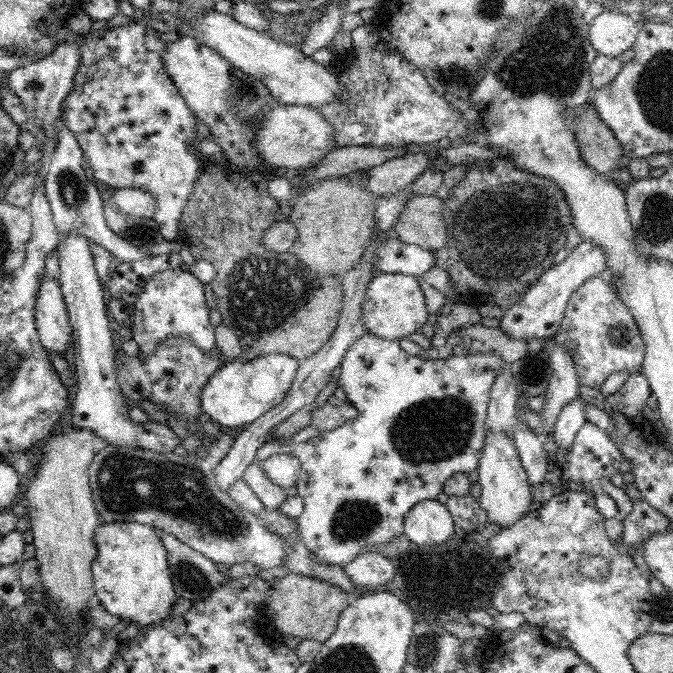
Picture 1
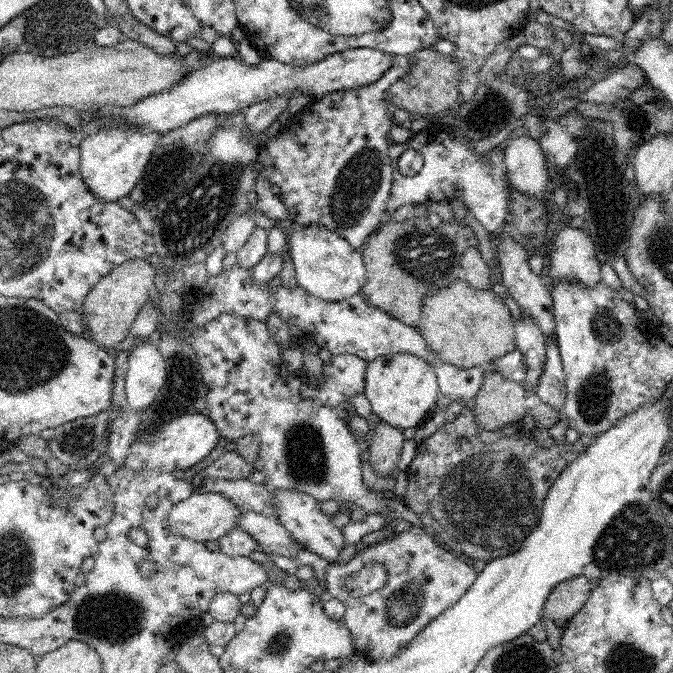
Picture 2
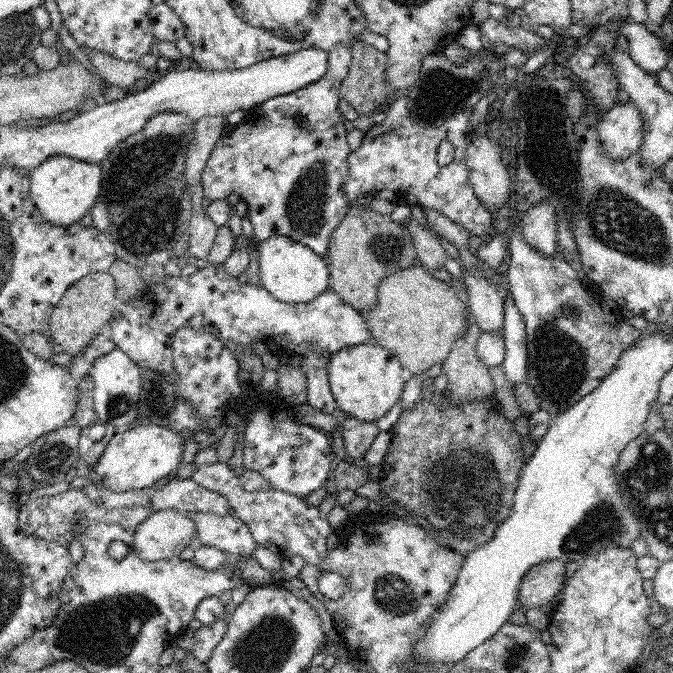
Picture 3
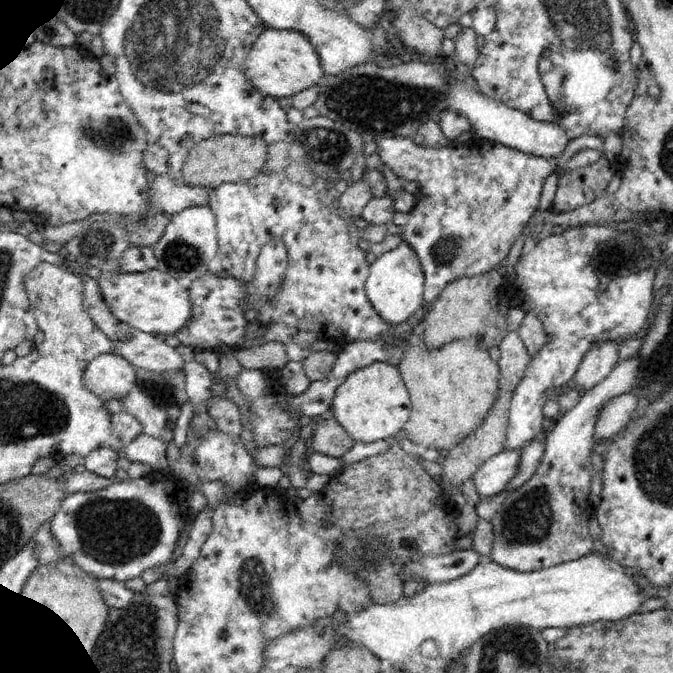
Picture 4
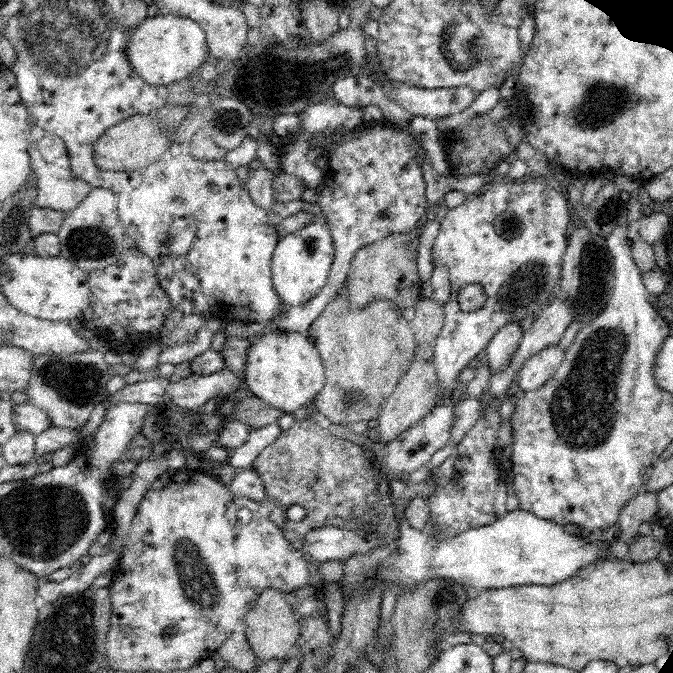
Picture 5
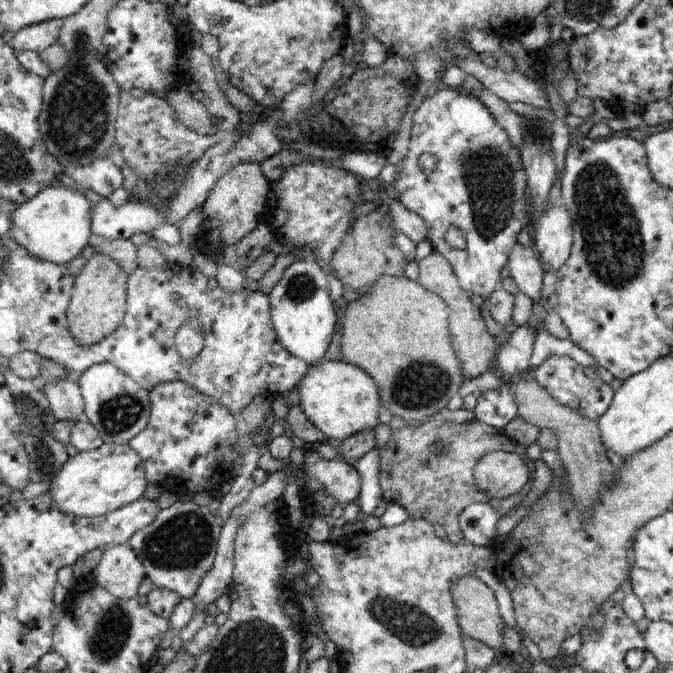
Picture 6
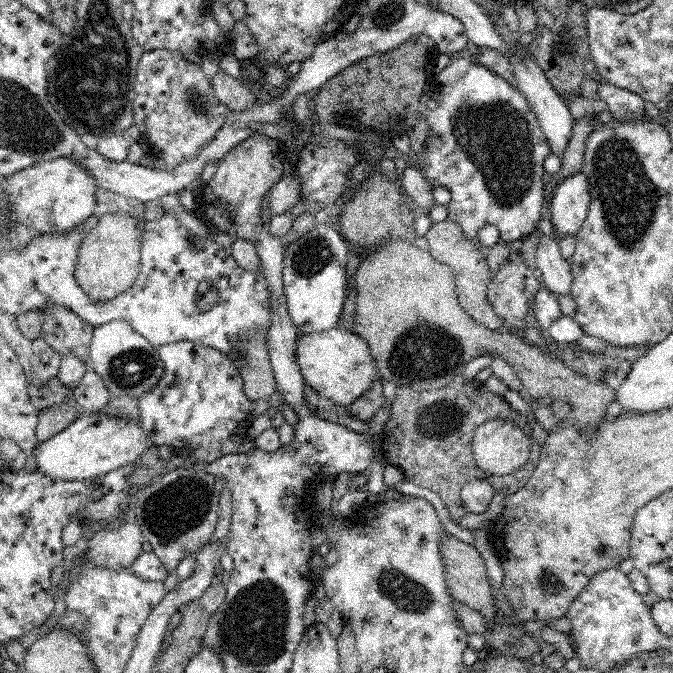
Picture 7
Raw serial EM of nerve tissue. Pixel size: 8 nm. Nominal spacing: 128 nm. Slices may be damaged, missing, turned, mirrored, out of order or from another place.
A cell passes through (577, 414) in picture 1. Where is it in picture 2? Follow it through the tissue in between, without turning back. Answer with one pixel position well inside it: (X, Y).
(126, 617)

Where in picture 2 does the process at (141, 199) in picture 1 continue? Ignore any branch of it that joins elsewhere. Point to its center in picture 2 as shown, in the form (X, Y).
(526, 162)

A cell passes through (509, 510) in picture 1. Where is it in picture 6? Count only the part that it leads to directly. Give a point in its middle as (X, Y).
(121, 571)

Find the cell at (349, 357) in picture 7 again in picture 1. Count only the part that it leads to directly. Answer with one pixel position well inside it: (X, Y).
(394, 305)

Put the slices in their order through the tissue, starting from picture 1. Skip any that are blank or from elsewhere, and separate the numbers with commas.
1, 2, 3, 4, 5, 6, 7

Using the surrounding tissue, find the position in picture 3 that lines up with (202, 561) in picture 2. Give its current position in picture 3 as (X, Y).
(180, 571)

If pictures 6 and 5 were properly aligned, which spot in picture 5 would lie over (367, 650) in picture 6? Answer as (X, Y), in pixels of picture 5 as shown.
(153, 580)

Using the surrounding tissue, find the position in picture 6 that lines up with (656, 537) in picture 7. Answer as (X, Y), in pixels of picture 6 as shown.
(655, 558)

